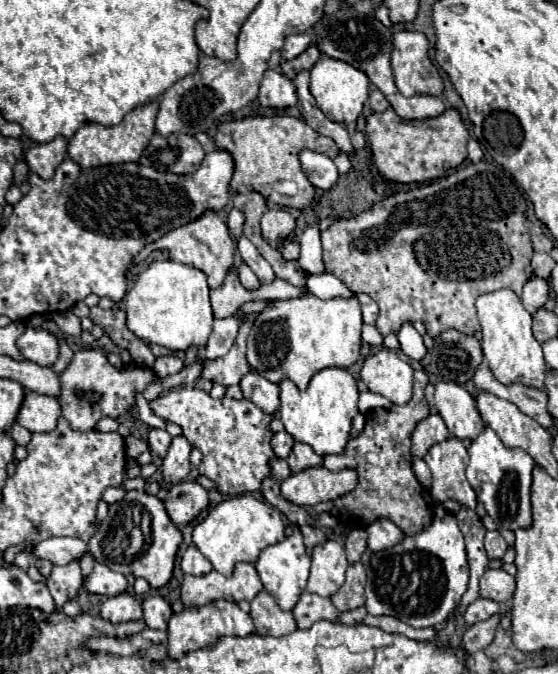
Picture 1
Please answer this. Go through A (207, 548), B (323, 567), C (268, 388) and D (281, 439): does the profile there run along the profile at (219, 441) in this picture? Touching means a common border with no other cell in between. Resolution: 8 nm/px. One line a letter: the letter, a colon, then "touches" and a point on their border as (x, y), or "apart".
A: touches (238, 494)
B: apart
C: touches (258, 407)
D: touches (271, 445)

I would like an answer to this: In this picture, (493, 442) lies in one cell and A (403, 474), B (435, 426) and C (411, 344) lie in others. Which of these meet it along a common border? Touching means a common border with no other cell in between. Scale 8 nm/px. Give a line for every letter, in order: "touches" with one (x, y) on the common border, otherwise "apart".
A: apart
B: apart
C: apart

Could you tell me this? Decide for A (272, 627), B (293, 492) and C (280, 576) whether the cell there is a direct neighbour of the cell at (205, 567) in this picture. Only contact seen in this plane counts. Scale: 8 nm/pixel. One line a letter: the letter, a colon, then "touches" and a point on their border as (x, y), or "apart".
A: apart
B: apart
C: apart

